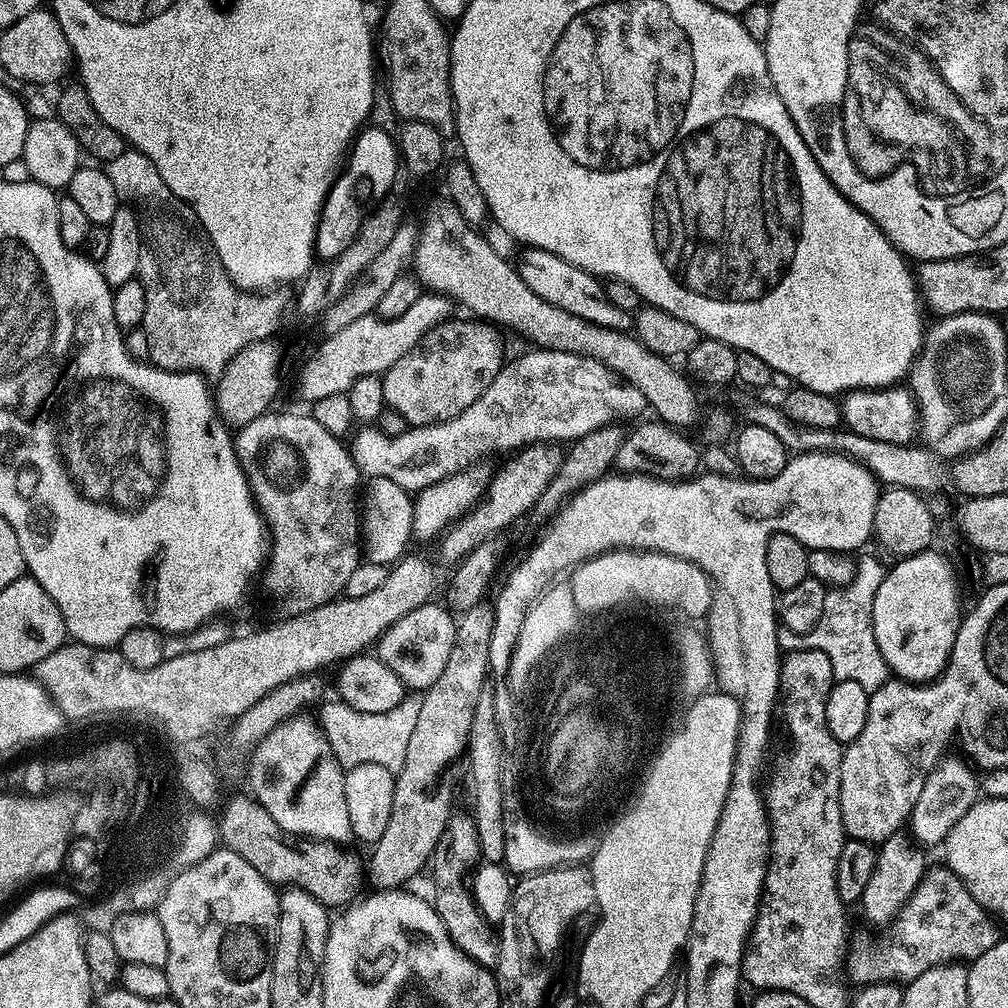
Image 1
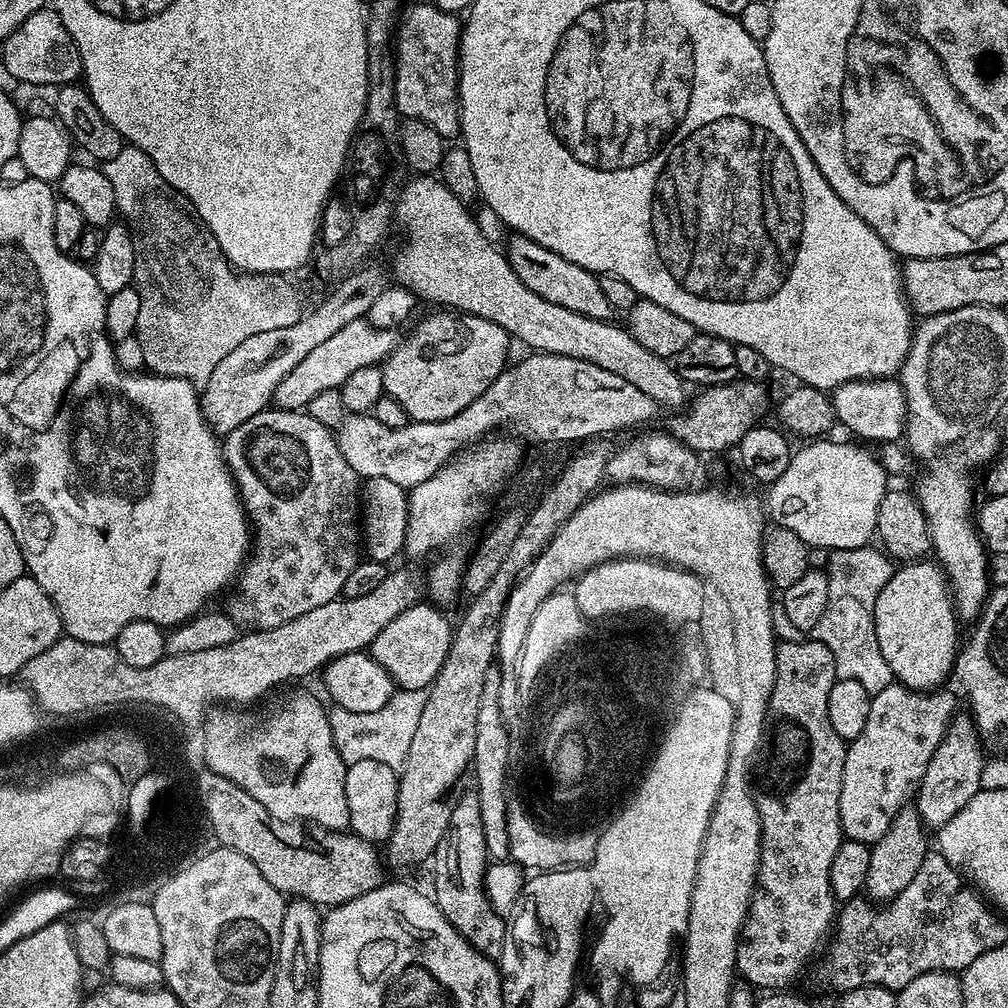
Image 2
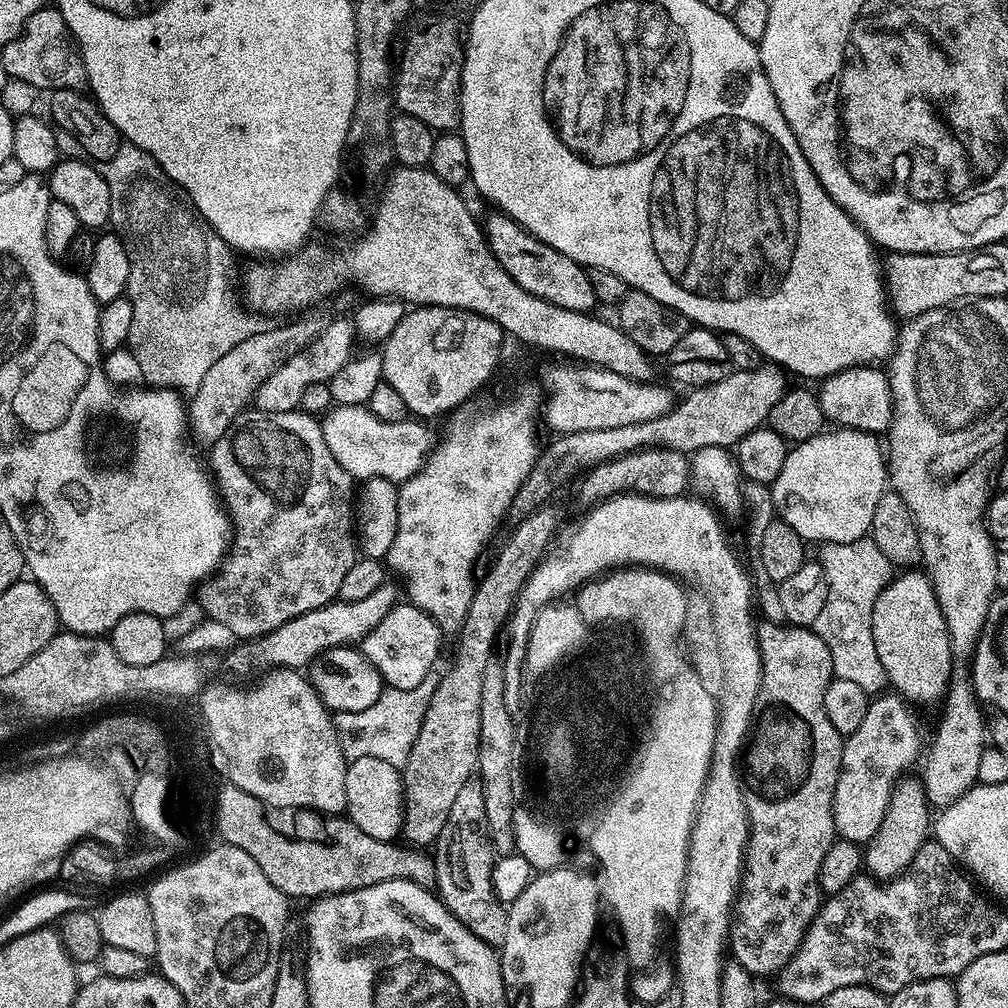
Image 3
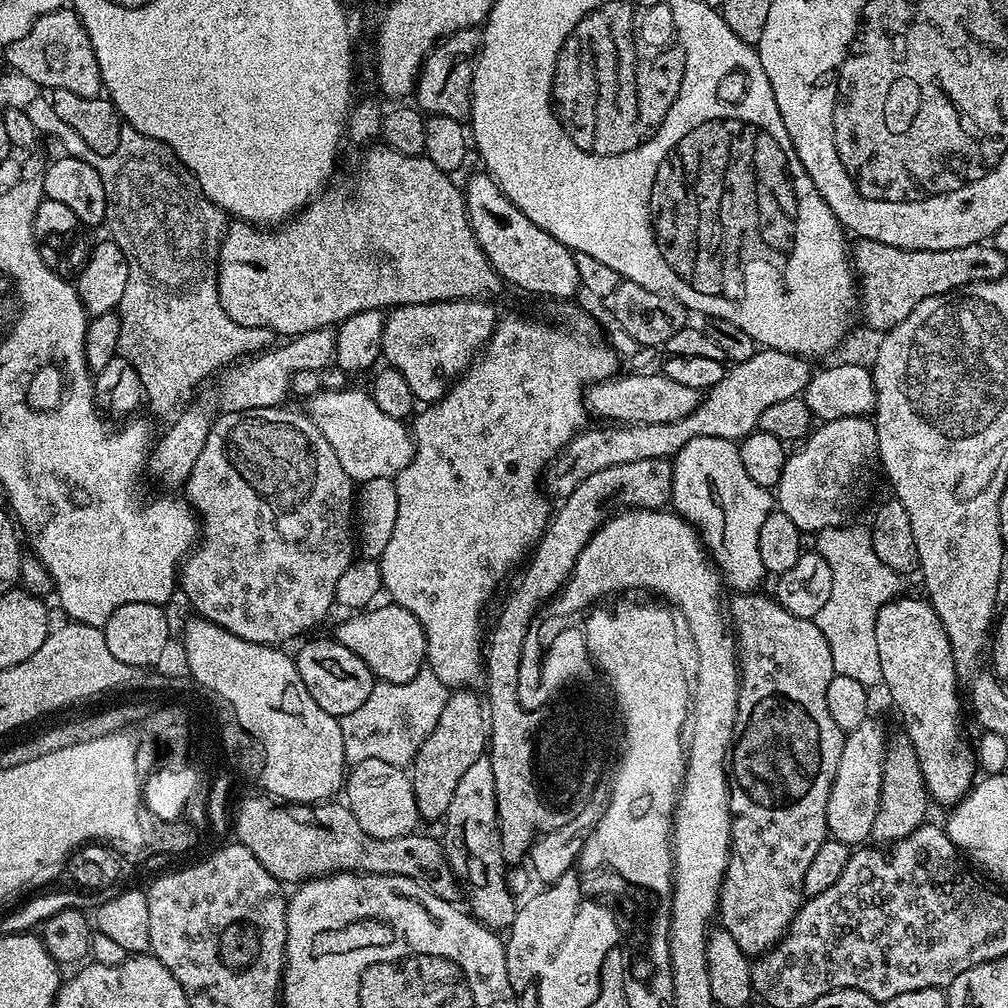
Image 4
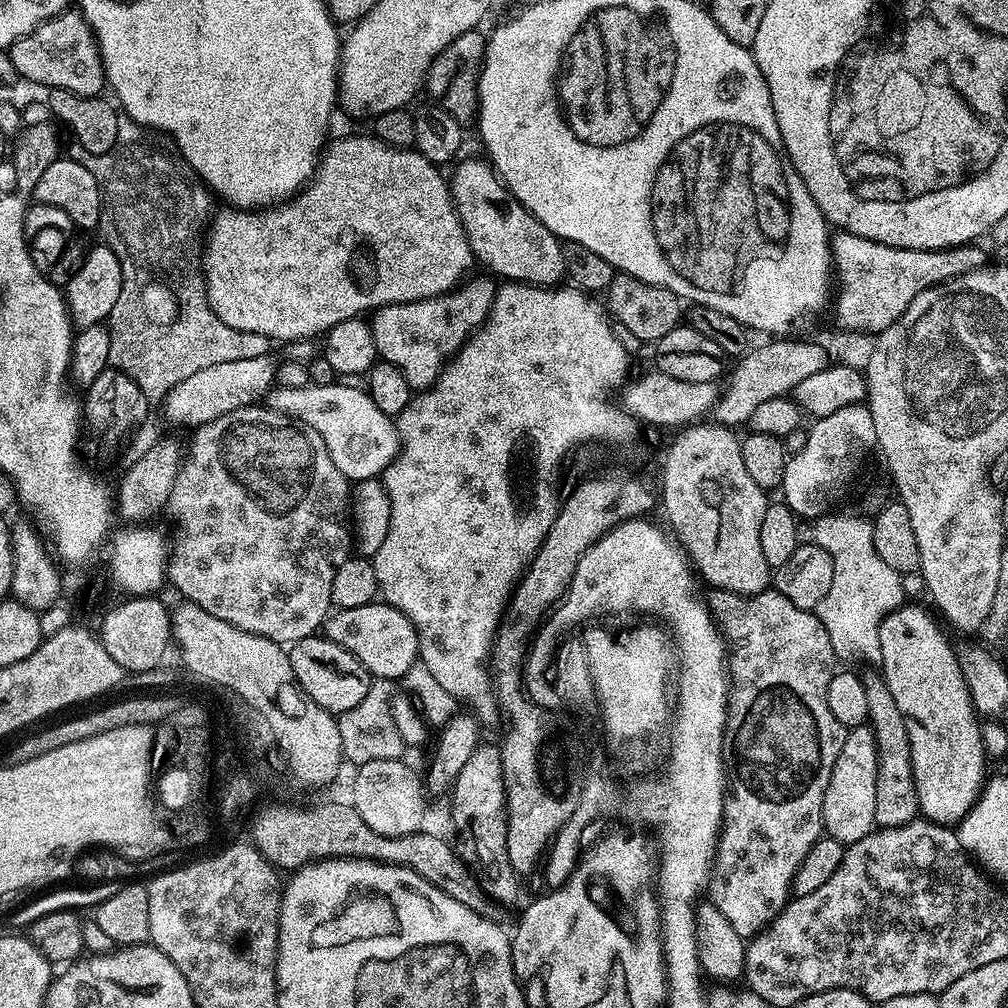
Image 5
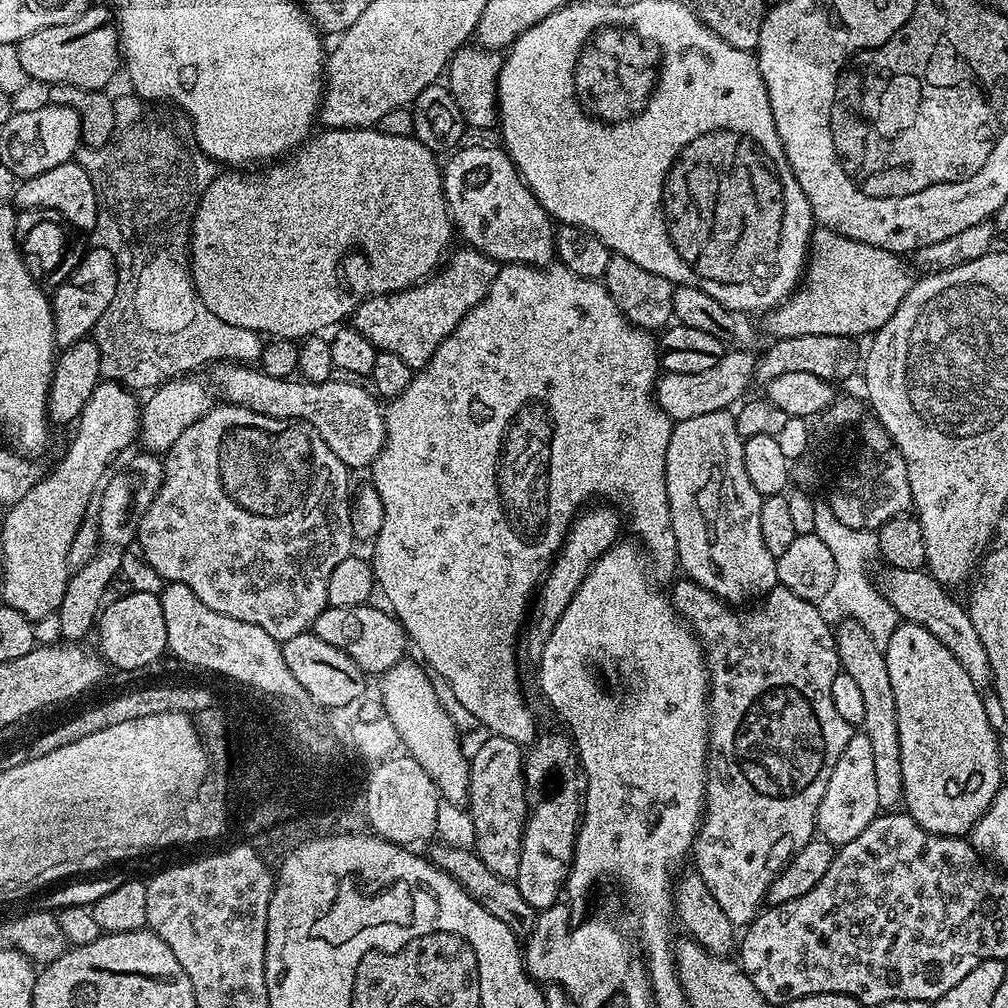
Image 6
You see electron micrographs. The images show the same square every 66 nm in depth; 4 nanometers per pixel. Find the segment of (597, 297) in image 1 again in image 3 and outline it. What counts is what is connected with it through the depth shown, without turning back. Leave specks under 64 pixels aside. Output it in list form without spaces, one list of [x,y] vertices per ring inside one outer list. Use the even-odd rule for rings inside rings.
[[[492,210],[482,220],[482,227],[494,258],[498,258],[502,270],[506,270],[506,274],[510,274],[510,278],[514,278],[522,290],[542,298],[547,304],[562,306],[566,310],[591,313],[595,309],[592,307],[597,307],[591,275],[566,254],[554,250],[499,210]]]

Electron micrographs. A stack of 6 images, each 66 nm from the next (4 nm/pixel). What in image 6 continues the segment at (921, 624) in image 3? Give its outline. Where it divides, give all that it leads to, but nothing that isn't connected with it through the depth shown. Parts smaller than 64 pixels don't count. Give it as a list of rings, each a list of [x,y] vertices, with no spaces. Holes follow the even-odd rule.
[[[901,622],[883,650],[898,705],[903,807],[928,832],[963,837],[1002,787],[998,733],[987,721],[984,696],[958,658],[922,626]]]

